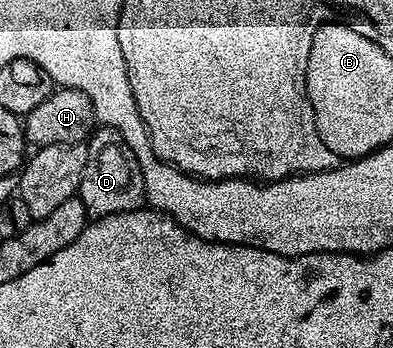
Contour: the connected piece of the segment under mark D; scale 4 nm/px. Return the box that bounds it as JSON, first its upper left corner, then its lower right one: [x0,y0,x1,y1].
[76,127,146,218]

